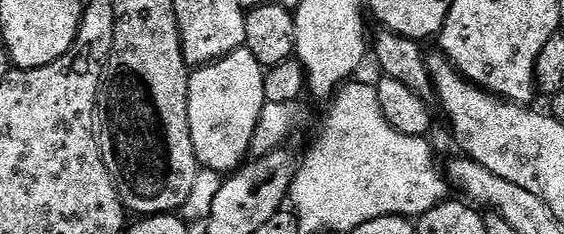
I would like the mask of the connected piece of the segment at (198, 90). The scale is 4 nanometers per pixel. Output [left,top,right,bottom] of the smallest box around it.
[187,45,307,173]

